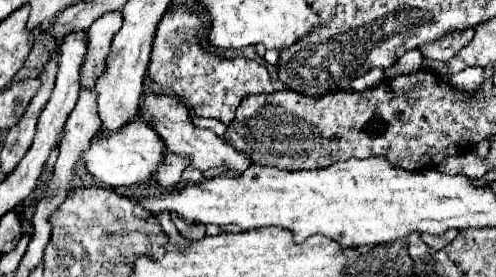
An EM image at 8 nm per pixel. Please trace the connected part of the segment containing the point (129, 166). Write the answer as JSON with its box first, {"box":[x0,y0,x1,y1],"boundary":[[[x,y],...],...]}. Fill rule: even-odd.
{"box":[83,117,165,187],"boundary":[[[135,117],[117,133],[103,135],[97,139],[93,137],[91,147],[83,153],[83,161],[87,169],[105,185],[127,187],[151,179],[159,169],[159,163],[163,163],[163,151],[165,151],[165,143],[159,137],[159,133],[145,119]]]}

